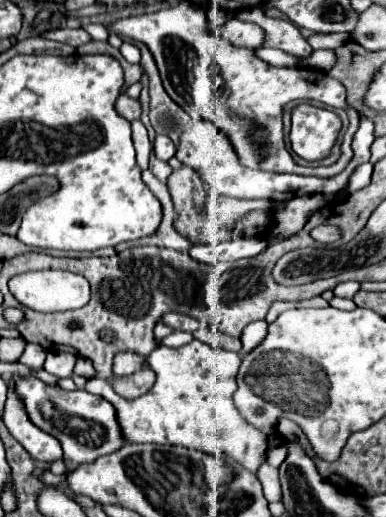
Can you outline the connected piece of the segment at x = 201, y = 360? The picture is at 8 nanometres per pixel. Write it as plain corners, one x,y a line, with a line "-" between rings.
192,340
190,344
180,346
180,348
158,346
148,356
148,362
150,362
152,370
156,372
156,384
152,386
150,392
142,394
136,400
122,398
120,394
116,394
112,390
112,386
108,382
98,380
98,378
88,380
84,386
88,392
106,398
116,408
124,438
128,442
138,442
138,444
140,442
178,444
178,446
186,446
186,448
194,448
194,450
210,452
210,454
214,454
216,450
222,450
224,454
238,460
244,468
256,472
258,466
262,464
268,444
266,444
266,434
256,430
254,426
248,426
248,422
244,422
244,418
240,418
240,412
236,410
236,404
232,402
232,394
236,392
236,374
240,368
240,356
236,352
216,350
200,340

